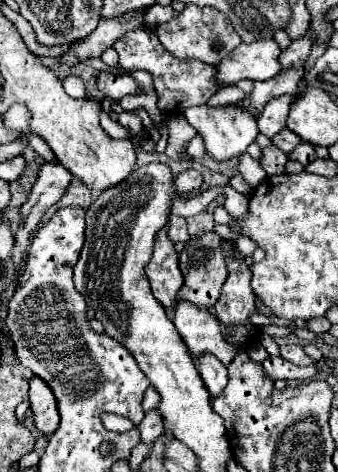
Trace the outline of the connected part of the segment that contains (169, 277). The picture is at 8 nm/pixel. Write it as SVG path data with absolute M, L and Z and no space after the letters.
M167 225L155 235L153 257L145 267L147 279L155 299L165 307L169 319L173 317L175 297L183 285L183 275L179 271L179 255L175 243L167 237Z

